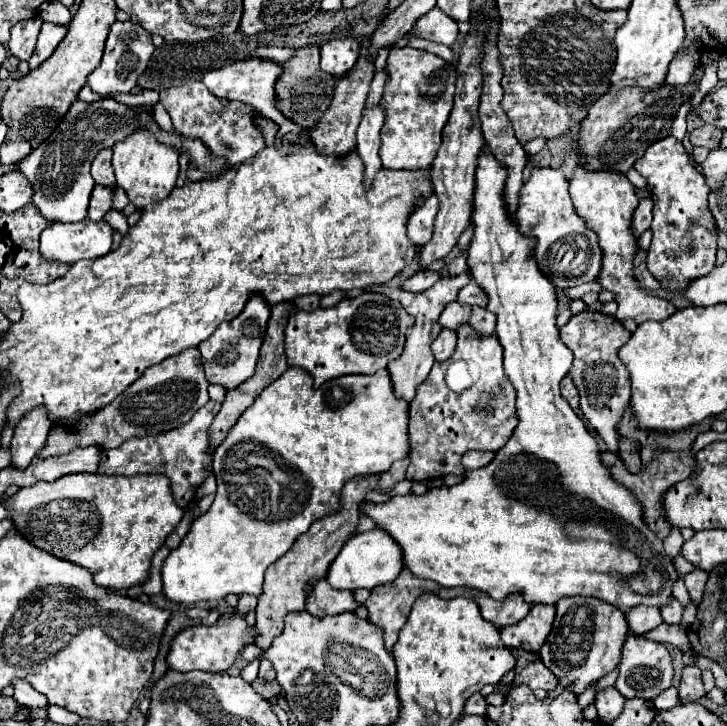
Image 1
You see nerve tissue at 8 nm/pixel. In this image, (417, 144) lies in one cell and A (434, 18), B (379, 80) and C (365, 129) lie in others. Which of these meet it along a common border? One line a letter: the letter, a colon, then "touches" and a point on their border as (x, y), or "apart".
A: touches (398, 47)
B: touches (384, 85)
C: touches (380, 132)

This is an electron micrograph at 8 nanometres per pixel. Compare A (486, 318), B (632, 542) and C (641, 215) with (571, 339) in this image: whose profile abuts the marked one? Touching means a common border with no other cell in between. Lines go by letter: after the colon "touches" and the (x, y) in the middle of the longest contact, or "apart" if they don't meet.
A: apart
B: touches (567, 347)
C: apart

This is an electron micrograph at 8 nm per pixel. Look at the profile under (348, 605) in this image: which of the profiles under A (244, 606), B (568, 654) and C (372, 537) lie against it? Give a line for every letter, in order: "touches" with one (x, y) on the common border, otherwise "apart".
A: apart
B: apart
C: touches (336, 587)

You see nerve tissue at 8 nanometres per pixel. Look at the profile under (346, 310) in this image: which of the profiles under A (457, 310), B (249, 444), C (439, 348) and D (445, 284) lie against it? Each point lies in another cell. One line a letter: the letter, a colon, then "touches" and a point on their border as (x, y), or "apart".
A: apart
B: touches (333, 377)
C: apart
D: touches (405, 311)

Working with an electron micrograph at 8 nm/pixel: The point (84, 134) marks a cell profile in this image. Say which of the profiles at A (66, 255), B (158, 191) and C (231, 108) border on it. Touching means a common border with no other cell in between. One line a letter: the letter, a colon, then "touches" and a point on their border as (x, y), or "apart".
A: touches (69, 222)
B: touches (153, 135)
C: touches (205, 146)

